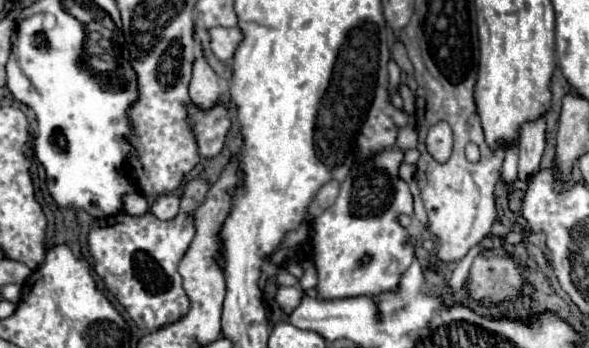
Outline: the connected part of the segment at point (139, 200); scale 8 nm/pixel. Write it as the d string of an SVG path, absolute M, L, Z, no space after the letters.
M128 193L128 195L124 195L122 197L122 205L124 205L124 211L128 215L144 215L148 211L148 201L140 193Z

